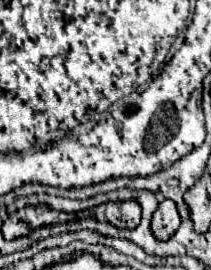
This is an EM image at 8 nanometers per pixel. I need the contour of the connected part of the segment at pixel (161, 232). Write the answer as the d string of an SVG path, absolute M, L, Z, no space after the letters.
M169 198L159 202L157 210L153 212L153 222L151 222L153 234L159 240L167 240L175 234L179 224L181 224L181 218L179 218L179 212L177 212L177 204Z

